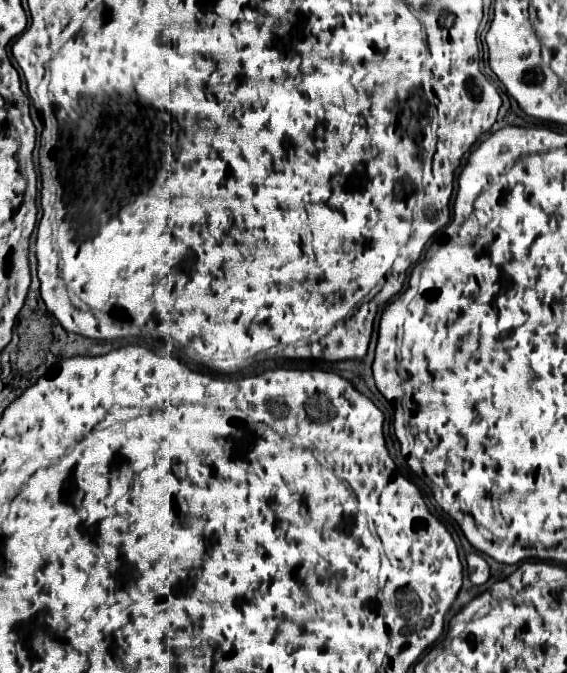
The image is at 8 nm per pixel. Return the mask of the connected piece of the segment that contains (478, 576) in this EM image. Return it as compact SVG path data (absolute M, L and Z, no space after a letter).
M469 554L467 566L469 566L469 578L473 584L485 584L489 580L489 564L479 554Z

